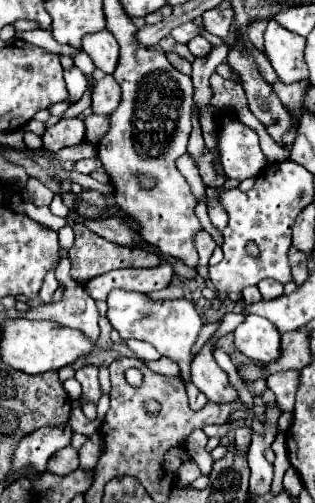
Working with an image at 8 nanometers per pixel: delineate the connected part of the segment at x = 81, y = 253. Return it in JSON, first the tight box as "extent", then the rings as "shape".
{"extent":[68,224,160,282],"shape":[[[74,224],[74,246],[68,250],[70,262],[72,262],[72,270],[70,276],[76,282],[86,282],[94,276],[100,276],[104,272],[110,272],[114,268],[154,268],[160,264],[160,258],[152,252],[146,252],[142,248],[124,248],[118,244],[112,244],[108,240],[104,240],[102,236],[94,234],[92,230],[86,230],[86,226],[82,224]]]}

